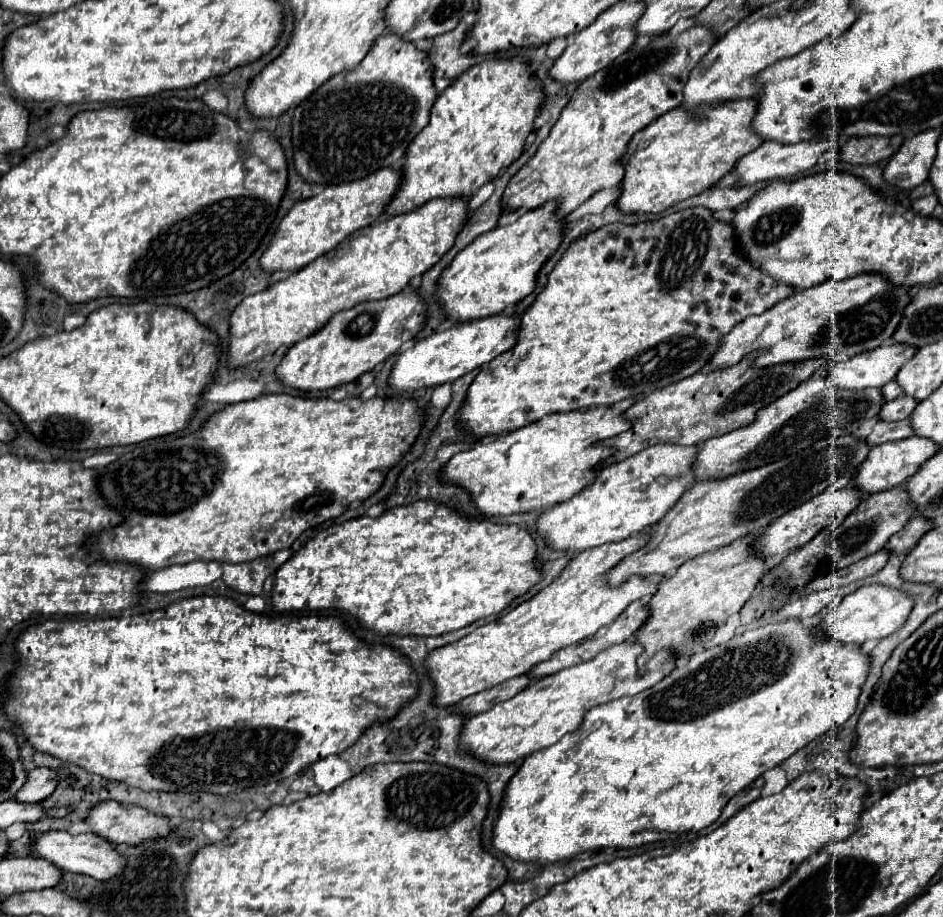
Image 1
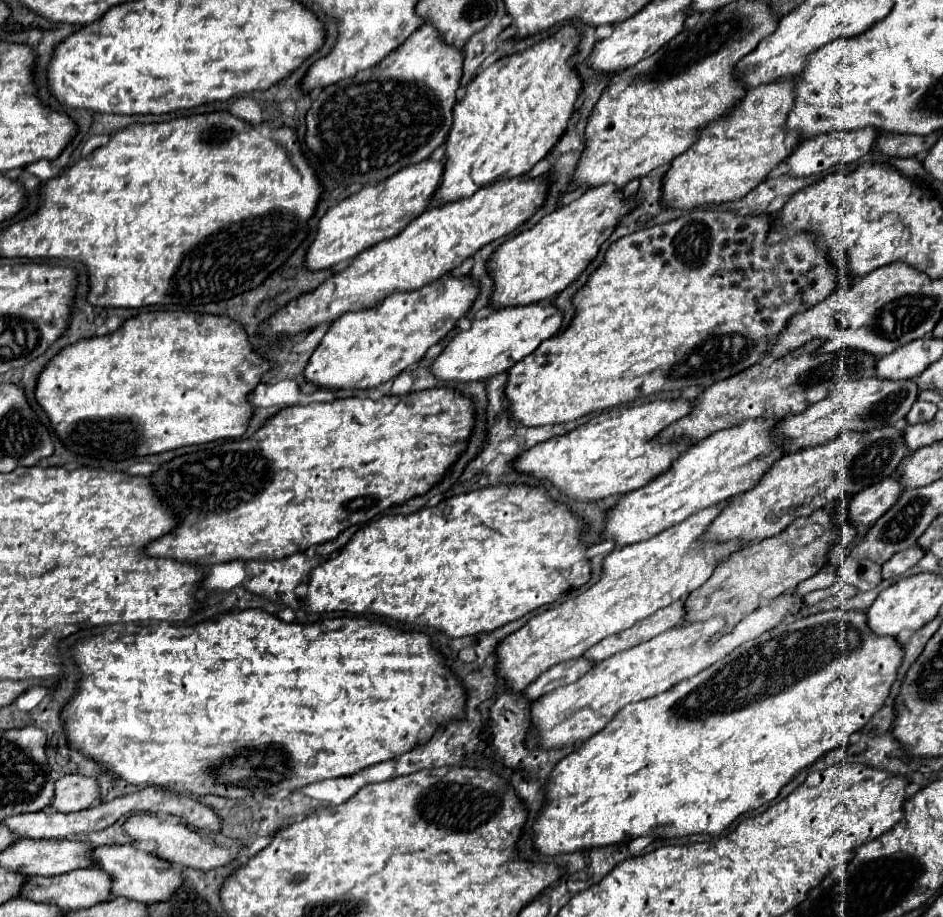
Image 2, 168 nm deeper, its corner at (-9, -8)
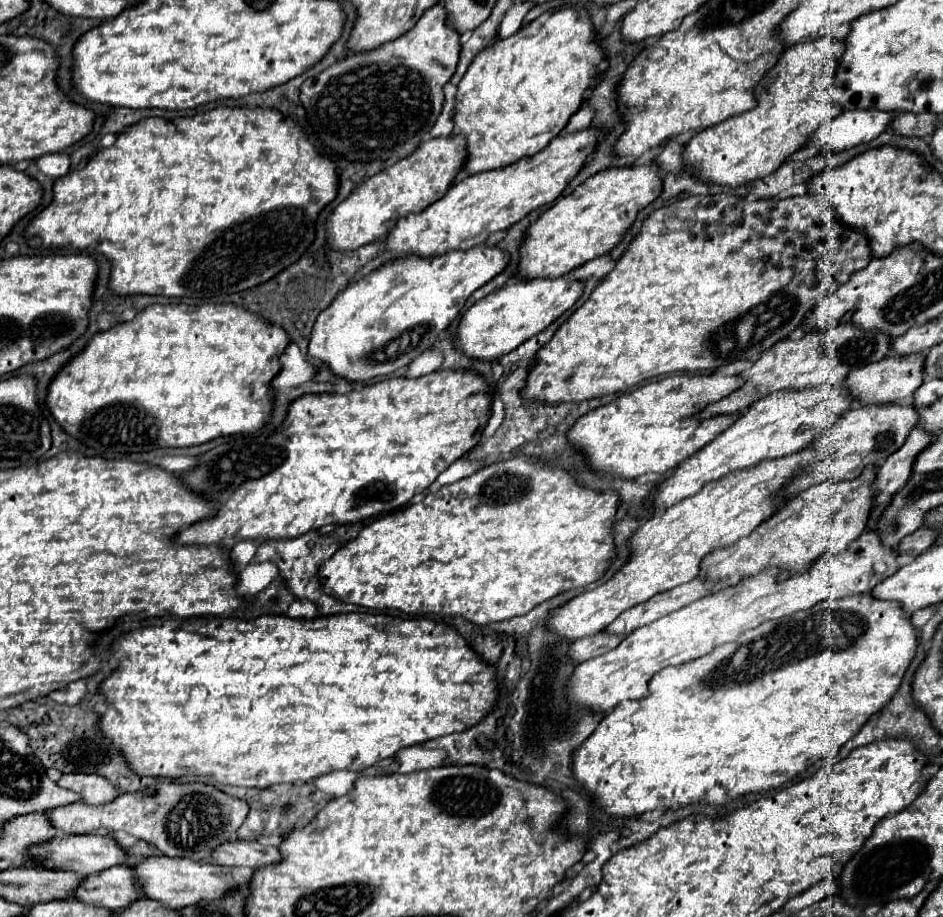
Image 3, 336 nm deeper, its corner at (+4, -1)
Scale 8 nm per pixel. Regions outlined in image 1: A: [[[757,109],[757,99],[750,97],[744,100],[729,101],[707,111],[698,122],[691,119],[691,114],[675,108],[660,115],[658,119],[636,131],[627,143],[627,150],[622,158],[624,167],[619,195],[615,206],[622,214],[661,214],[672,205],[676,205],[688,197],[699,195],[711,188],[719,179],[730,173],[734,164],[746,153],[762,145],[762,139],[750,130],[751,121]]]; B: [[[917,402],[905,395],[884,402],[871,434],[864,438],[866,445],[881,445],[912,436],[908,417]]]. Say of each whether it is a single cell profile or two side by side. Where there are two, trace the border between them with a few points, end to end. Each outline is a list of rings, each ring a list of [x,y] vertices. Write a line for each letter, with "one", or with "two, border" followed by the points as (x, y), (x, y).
A: one
B: two, border (907, 419), (894, 421), (878, 420)

